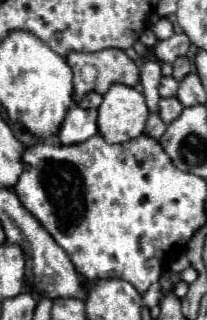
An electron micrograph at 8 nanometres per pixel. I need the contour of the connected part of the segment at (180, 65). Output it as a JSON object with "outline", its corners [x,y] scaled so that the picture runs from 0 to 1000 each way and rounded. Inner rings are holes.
{"outline":[[[865,178],[845,197],[836,197],[836,241],[855,253],[874,253],[894,234],[923,228],[923,197],[903,178]]]}

